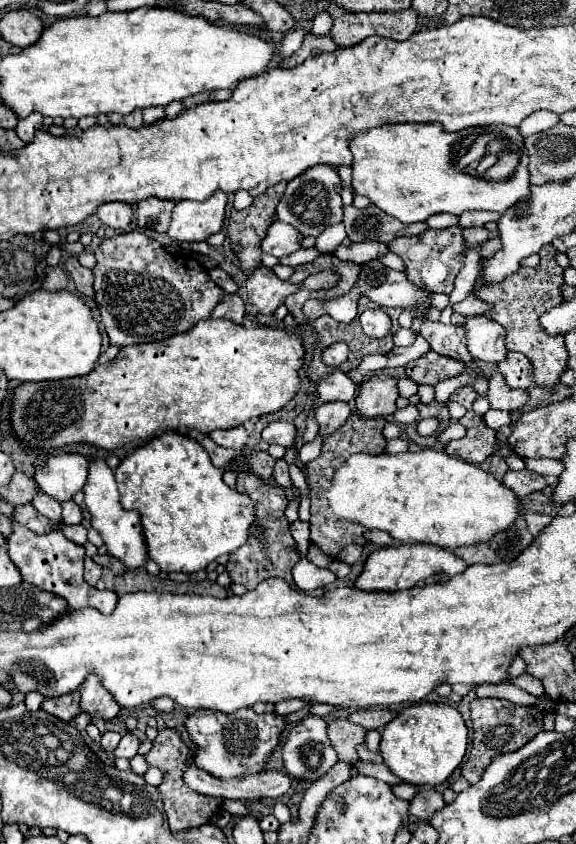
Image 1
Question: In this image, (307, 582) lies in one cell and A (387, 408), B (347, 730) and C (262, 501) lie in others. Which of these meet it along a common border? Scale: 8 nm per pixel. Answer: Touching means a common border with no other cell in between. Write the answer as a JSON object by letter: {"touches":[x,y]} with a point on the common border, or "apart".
{"A":"apart","B":"apart","C":{"touches":[292,568]}}

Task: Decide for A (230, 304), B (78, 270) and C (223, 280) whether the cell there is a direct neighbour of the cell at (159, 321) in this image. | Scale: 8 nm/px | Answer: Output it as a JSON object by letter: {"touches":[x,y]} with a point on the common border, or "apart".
{"A":{"touches":[216,305]},"B":{"touches":[92,283]},"C":{"touches":[216,283]}}

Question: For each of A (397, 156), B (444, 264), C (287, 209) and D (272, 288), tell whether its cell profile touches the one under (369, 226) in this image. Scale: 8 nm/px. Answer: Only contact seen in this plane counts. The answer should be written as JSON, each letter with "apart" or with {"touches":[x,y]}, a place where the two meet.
{"A":{"touches":[394,216]},"B":{"touches":[394,239]},"C":{"touches":[343,214]},"D":"apart"}

